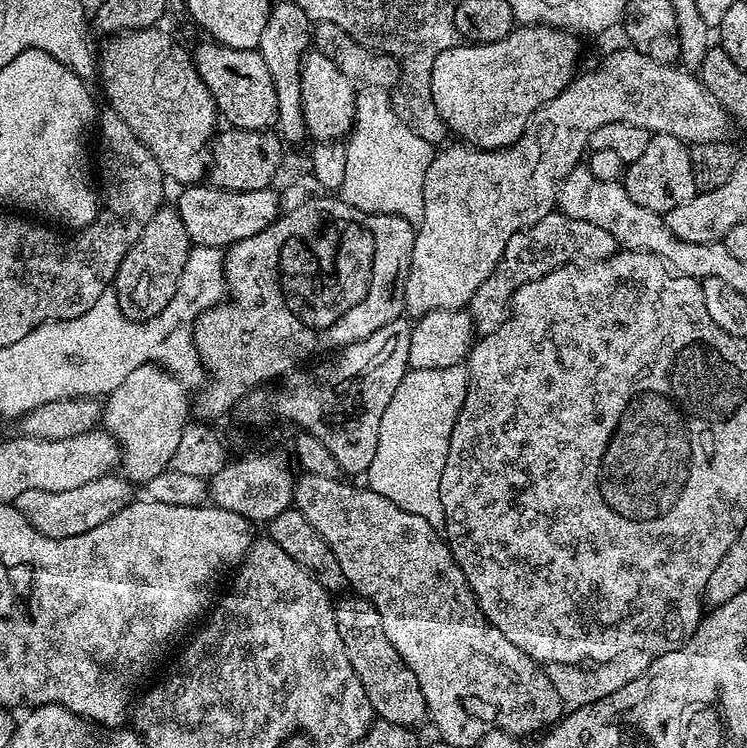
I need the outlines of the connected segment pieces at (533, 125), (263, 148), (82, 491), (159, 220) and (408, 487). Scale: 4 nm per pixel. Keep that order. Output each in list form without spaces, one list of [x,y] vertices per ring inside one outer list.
[[[623,47],[618,49],[617,52],[610,53],[593,72],[581,71],[573,79],[572,83],[565,88],[562,94],[554,97],[549,104],[543,104],[530,118],[530,122],[526,126],[524,133],[508,148],[473,148],[463,142],[456,142],[453,143],[453,148],[441,147],[433,155],[430,166],[426,170],[424,209],[422,210],[422,218],[419,220],[418,227],[416,228],[414,254],[412,255],[410,270],[406,278],[406,286],[404,287],[404,310],[409,317],[419,318],[425,316],[428,312],[437,312],[438,310],[455,312],[467,309],[471,305],[478,286],[482,286],[482,282],[486,282],[486,278],[490,278],[494,266],[498,266],[498,262],[506,250],[506,242],[510,242],[510,238],[514,238],[516,232],[534,226],[534,222],[546,218],[557,207],[556,192],[560,189],[560,183],[566,178],[566,174],[570,174],[585,159],[586,153],[589,151],[588,139],[590,138],[590,134],[594,134],[594,130],[598,130],[598,126],[606,126],[606,122],[630,122],[630,126],[642,126],[650,134],[658,132],[670,134],[674,138],[684,141],[689,146],[698,142],[722,140],[729,135],[728,124],[730,125],[730,117],[728,112],[710,94],[710,90],[706,90],[706,86],[701,82],[699,75],[693,74],[691,71],[685,70],[680,66],[654,62],[654,58],[646,58],[646,54],[642,54],[634,47]]]
[[[231,126],[225,127],[217,131],[210,144],[212,169],[210,167],[207,169],[207,179],[211,187],[225,188],[231,192],[262,190],[273,183],[271,180],[275,178],[276,171],[284,160],[284,151],[286,151],[284,141],[271,131],[255,132]]]
[[[109,474],[98,477],[86,486],[78,486],[78,490],[26,490],[26,494],[18,494],[14,507],[44,536],[65,540],[78,534],[86,534],[94,530],[94,526],[102,526],[102,522],[114,518],[118,510],[132,503],[132,491],[133,485],[125,480],[123,475]]]
[[[162,206],[146,222],[142,234],[138,234],[138,242],[130,246],[126,258],[122,258],[122,266],[118,266],[118,274],[114,281],[114,291],[118,298],[120,312],[133,322],[152,320],[174,298],[189,254],[190,241],[186,228],[182,226],[182,218],[176,213],[175,207]]]
[[[463,363],[438,370],[412,368],[404,375],[402,382],[398,382],[398,390],[390,394],[390,403],[382,410],[382,422],[376,425],[376,449],[374,462],[368,464],[367,487],[382,494],[382,498],[394,502],[394,506],[410,514],[418,514],[418,518],[426,518],[426,522],[437,526],[443,525],[444,522],[444,511],[440,501],[442,466],[446,466],[446,454],[450,450],[450,434],[466,402],[467,389],[468,370]]]

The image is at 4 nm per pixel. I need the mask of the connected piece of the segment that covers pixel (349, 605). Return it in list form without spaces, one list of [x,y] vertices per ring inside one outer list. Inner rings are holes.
[[[348,594],[340,599],[334,604],[338,634],[342,634],[342,646],[346,646],[350,666],[354,666],[354,674],[358,674],[370,698],[373,713],[386,722],[415,729],[416,724],[426,720],[428,707],[422,686],[418,686],[418,678],[414,678],[414,670],[410,670],[410,666],[402,662],[398,650],[394,650],[394,646],[390,646],[390,642],[386,640],[382,618],[378,618],[378,610],[370,601],[355,594]],[[344,598],[345,600],[340,600]]]

